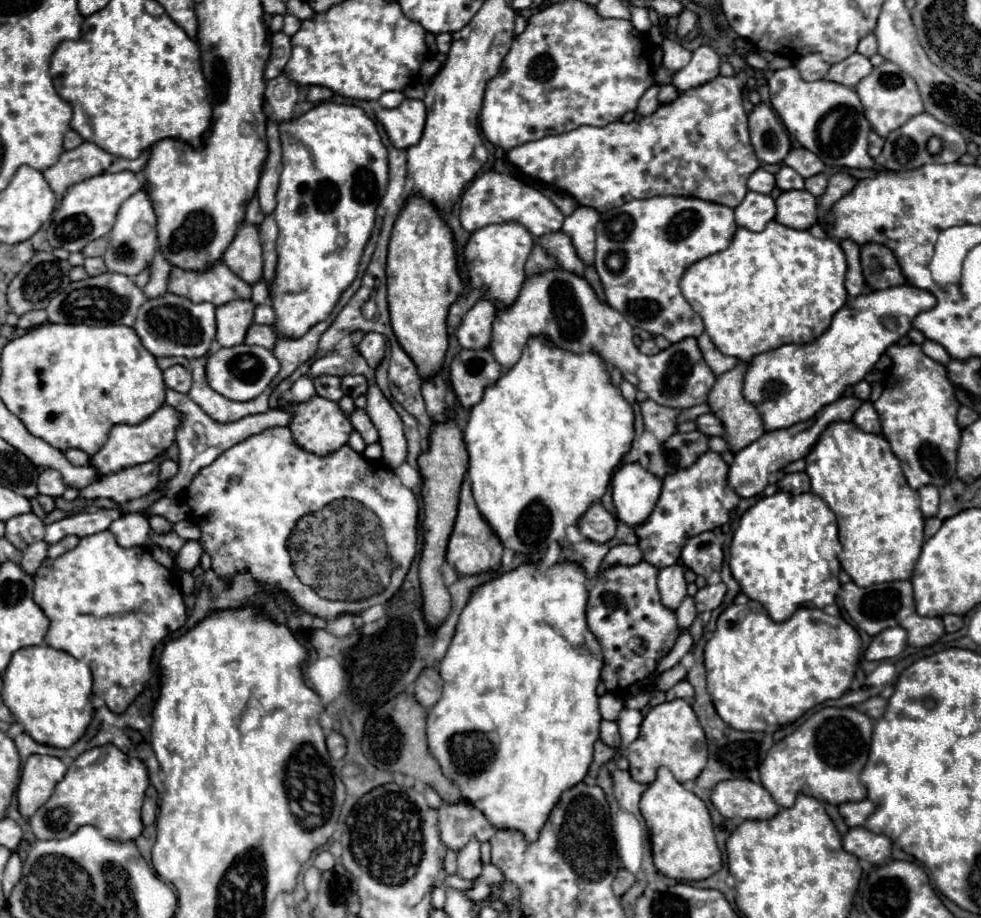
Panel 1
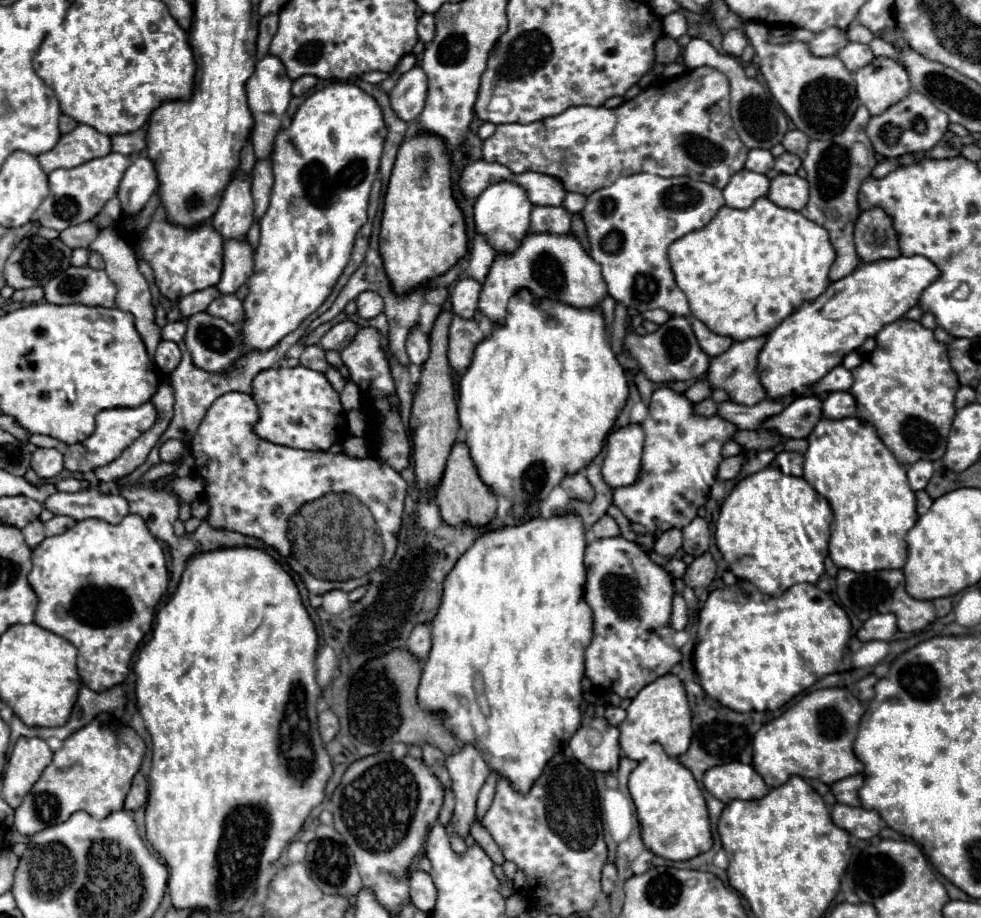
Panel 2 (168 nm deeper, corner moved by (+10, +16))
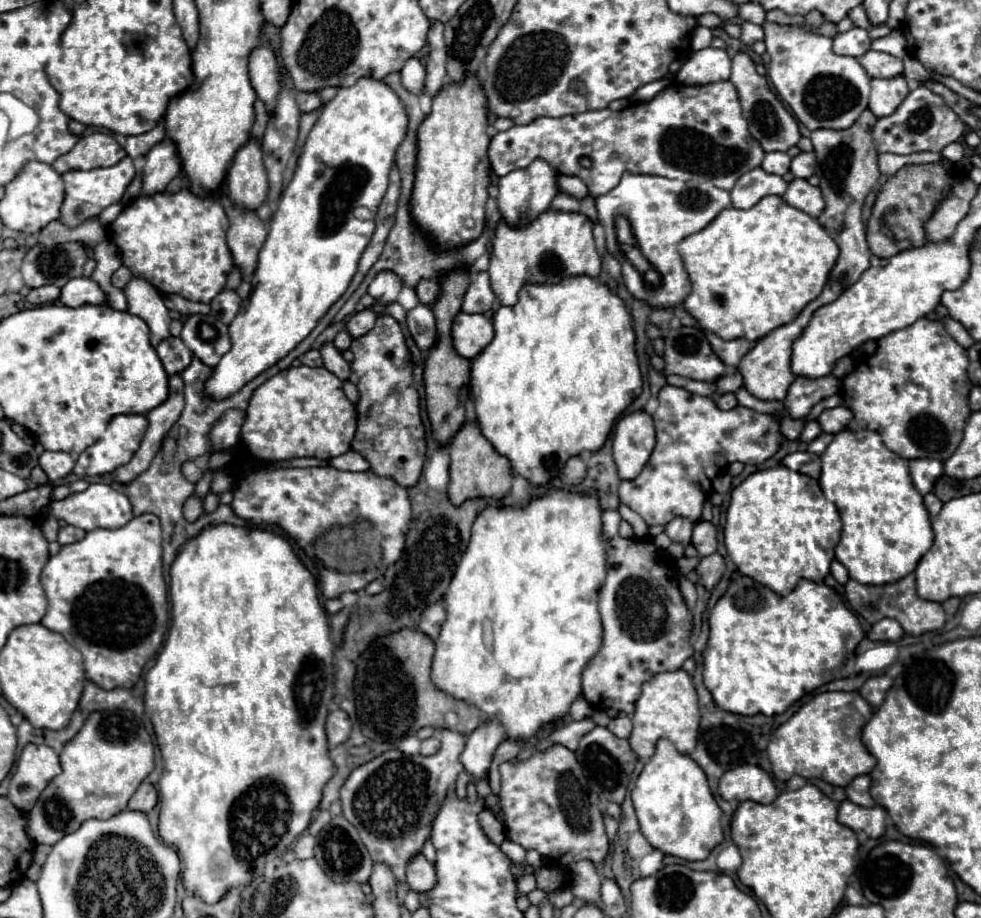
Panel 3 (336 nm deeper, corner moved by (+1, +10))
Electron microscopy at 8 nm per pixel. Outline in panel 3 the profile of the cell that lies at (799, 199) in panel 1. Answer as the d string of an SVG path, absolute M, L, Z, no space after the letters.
M792 180L788 184L788 190L784 192L782 196L790 206L818 218L818 214L824 210L824 200L822 200L822 194L820 194L820 188L818 186L810 186L806 180Z

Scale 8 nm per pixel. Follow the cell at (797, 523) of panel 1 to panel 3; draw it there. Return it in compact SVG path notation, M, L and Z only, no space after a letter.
M776 466L750 474L732 490L724 544L740 574L786 596L802 578L822 582L830 574L840 530L840 514L832 502L826 502L818 482L786 466Z

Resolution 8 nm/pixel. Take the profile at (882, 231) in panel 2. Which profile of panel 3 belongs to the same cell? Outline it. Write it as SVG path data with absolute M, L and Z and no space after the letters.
M942 160L938 164L904 166L902 170L896 172L896 176L890 176L888 182L880 186L880 196L876 198L872 216L868 220L868 230L866 230L868 246L874 256L890 258L908 248L920 248L924 244L922 226L938 206L940 198L952 188L952 182L954 182L954 174L948 168L954 168L948 160Z

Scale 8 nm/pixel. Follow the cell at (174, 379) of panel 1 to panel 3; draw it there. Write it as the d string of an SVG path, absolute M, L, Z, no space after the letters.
M166 338L158 344L156 348L162 364L164 364L164 370L168 372L168 376L174 376L174 374L180 374L192 360L192 354L190 350L186 348L186 344L180 340L180 338Z

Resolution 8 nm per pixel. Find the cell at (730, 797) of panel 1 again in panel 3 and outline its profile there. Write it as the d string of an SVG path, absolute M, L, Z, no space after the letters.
M750 764L728 770L720 778L718 792L724 800L738 800L738 802L752 800L760 804L770 804L778 796L772 776L760 766Z

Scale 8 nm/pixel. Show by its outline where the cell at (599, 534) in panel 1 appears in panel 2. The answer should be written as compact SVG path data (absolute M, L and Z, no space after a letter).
M579 470L575 474L567 474L561 480L561 488L567 490L567 494L571 498L589 500L589 496L593 496L593 488L589 488L589 480L585 480L585 470Z

